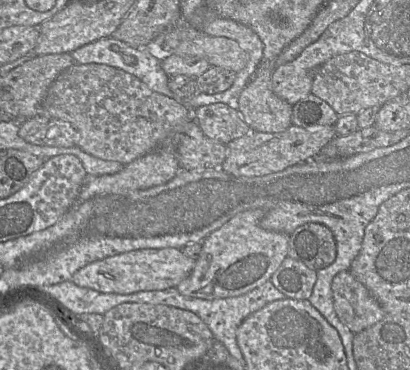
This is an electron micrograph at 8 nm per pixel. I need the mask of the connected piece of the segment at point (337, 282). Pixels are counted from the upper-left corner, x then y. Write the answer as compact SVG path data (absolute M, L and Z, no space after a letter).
M349 270L335 275L331 289L339 320L354 334L376 324L386 315L370 291Z

